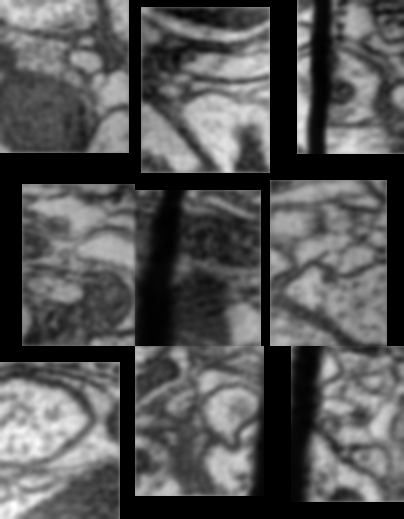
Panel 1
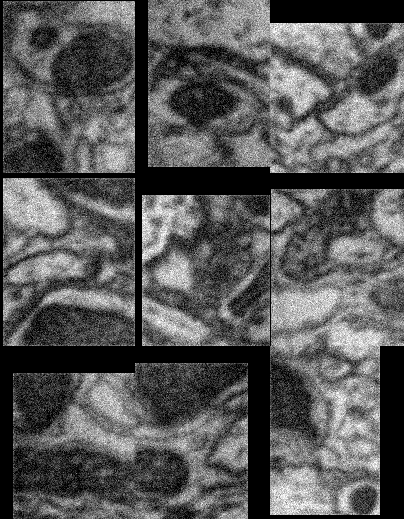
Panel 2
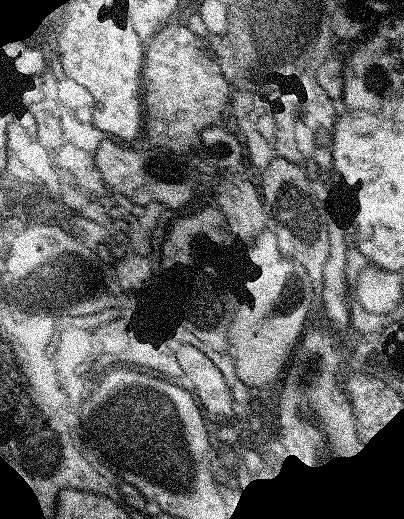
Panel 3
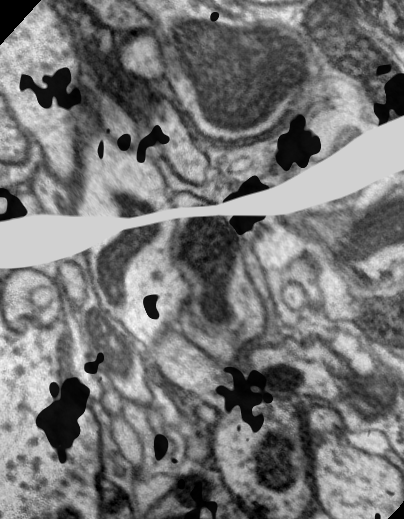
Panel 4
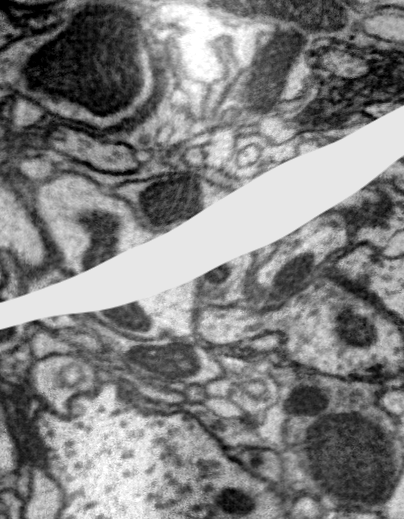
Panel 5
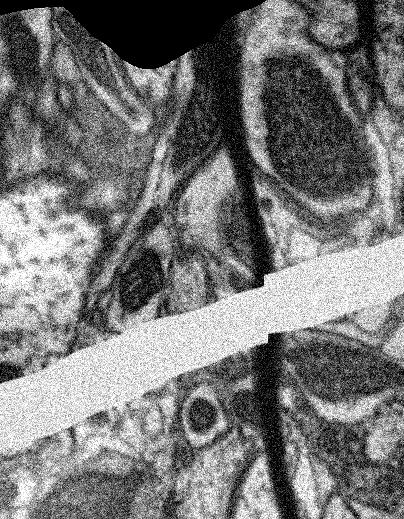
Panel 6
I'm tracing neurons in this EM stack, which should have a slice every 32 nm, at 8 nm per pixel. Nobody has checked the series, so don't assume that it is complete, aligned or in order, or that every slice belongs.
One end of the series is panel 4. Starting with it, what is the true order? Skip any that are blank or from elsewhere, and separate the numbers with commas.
4, 5, 1, 3, 2, 6

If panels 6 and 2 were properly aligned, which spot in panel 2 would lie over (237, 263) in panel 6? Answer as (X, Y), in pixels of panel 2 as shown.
(70, 35)

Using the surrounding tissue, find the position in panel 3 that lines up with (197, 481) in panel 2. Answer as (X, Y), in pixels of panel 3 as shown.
(43, 488)

